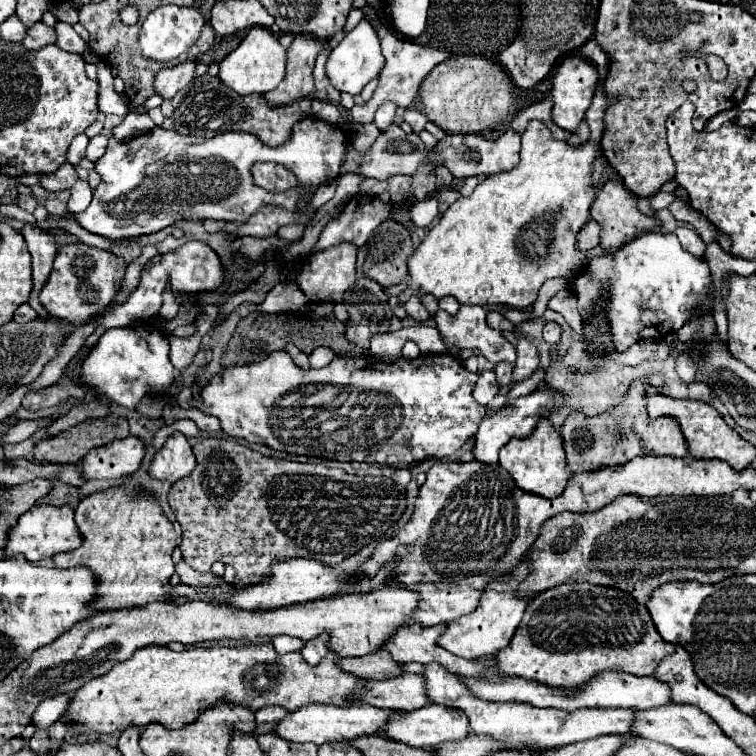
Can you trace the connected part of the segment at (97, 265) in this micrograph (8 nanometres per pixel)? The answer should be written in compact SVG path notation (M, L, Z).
M86 243L62 245L54 259L50 279L46 281L46 287L42 287L40 291L40 303L56 319L64 319L74 325L86 323L92 315L104 311L108 303L114 299L114 295L120 291L124 271L126 261L110 251L90 247Z

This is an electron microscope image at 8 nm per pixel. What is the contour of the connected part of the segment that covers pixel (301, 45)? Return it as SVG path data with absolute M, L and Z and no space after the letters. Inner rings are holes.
M343 30L336 33L330 41L318 41L310 35L296 35L286 53L286 57L288 57L286 75L276 89L272 89L264 95L264 99L270 105L278 107L278 105L288 105L288 103L304 99L304 97L312 97L312 93L314 93L312 71L314 71L316 55L324 47L333 49L345 36L346 33Z

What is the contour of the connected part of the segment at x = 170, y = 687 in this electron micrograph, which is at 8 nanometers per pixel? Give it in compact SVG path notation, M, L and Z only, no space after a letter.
M272 643L244 645L244 647L188 647L180 653L168 647L148 645L138 649L128 661L122 661L102 675L86 683L76 691L68 717L88 729L100 733L122 731L128 725L162 723L168 729L178 729L184 723L192 723L196 713L206 707L214 707L222 701L242 703L250 709L262 709L268 705L286 707L296 711L310 703L352 703L350 695L366 687L366 679L348 675L336 663L340 655L330 651L318 665L308 665L300 653L276 653Z

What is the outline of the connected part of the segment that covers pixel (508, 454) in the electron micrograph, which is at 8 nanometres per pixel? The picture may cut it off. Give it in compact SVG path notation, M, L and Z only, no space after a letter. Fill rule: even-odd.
M542 417L536 429L526 437L526 439L510 439L506 447L500 451L500 461L498 461L516 481L516 485L528 493L542 495L542 497L556 497L564 491L566 481L570 479L566 455L564 455L564 443L560 433L554 429L548 417Z

